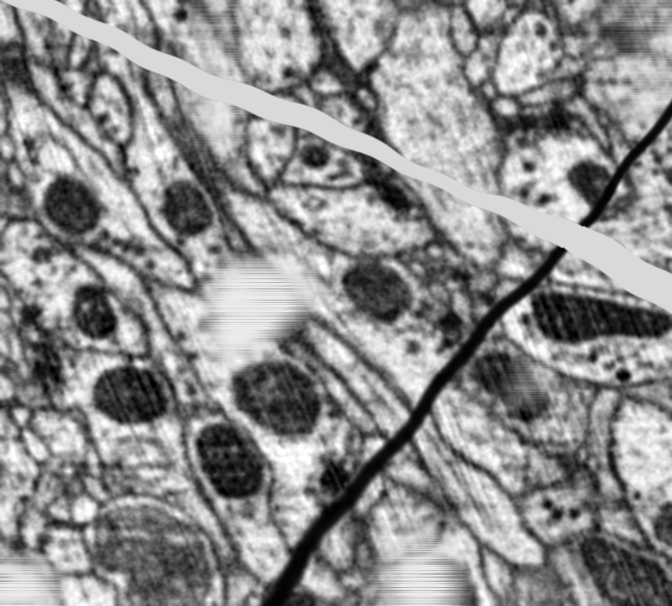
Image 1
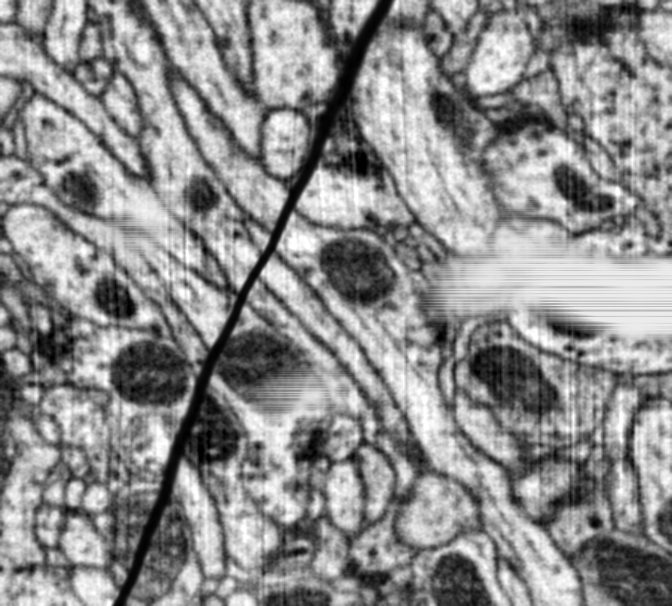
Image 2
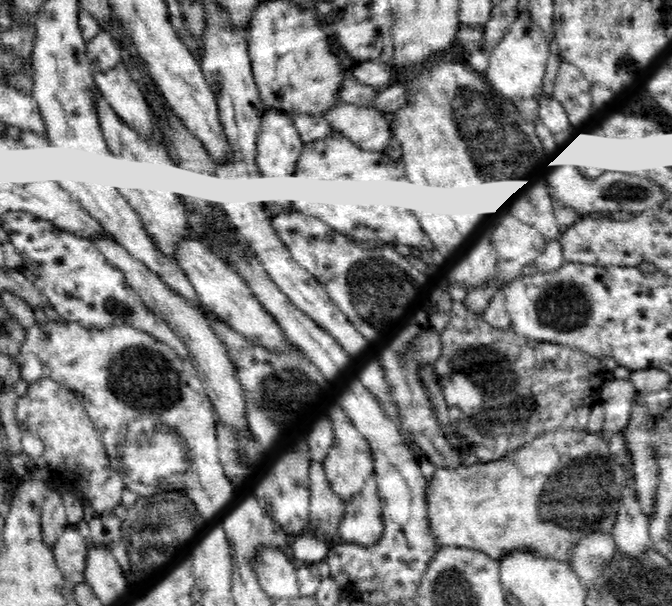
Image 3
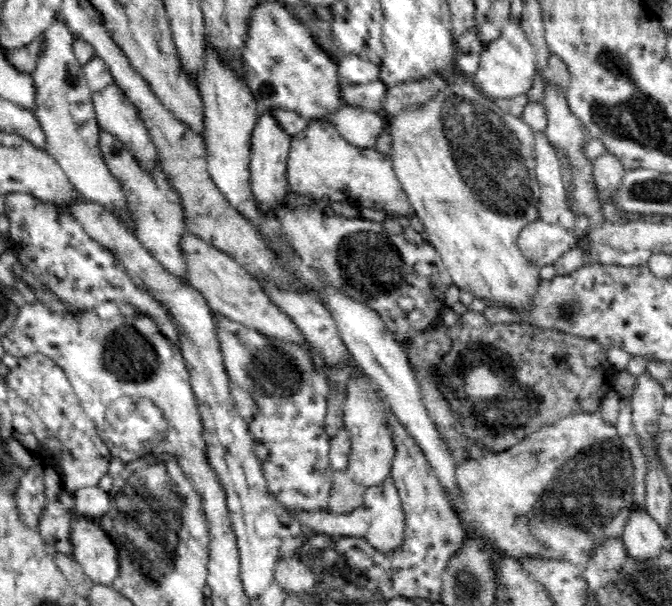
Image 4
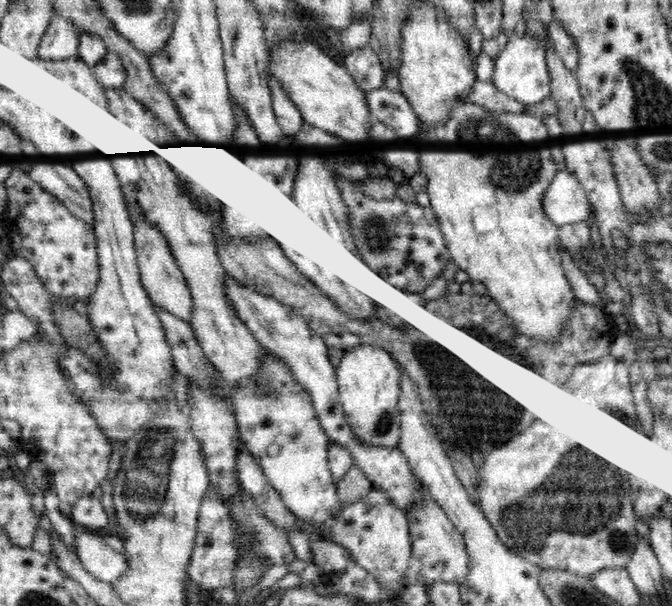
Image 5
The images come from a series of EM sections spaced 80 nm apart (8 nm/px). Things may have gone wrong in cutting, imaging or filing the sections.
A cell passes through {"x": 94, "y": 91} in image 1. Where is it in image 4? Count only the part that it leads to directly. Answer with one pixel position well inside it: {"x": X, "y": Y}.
{"x": 115, "y": 115}

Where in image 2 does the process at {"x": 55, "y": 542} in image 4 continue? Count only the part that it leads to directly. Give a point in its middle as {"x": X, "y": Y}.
{"x": 50, "y": 522}

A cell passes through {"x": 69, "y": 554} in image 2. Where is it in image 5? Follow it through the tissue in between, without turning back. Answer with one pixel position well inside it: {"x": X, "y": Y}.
{"x": 106, "y": 559}

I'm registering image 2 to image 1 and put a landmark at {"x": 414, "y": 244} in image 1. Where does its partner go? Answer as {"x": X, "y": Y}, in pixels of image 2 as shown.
{"x": 394, "y": 227}

